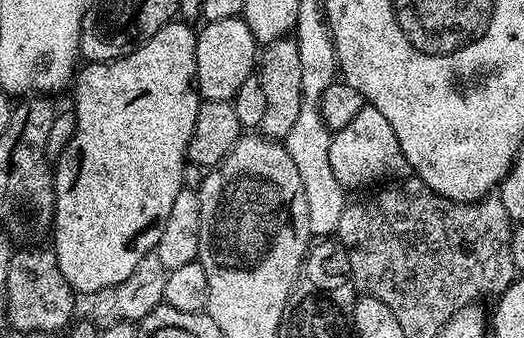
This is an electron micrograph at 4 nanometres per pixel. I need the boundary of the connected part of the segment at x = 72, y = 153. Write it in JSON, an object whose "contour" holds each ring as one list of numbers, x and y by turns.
{"contour":[[173,20,150,40,142,43,134,52,130,52,125,58,116,58,112,62,88,62,79,67,74,78,74,91,76,90,76,131,66,144,62,156,55,163,54,177,56,180,56,217,50,231,51,241,54,243,58,268,62,268,62,276,71,284,73,291,85,296,97,294,102,288,110,288,114,284,122,284,130,272,134,272,138,260,155,251,158,244,158,236,162,236,162,228,166,224,166,216,170,216,170,207,174,205,174,196,184,189,182,184,182,168,188,157,188,145,190,136,194,132,194,120,198,116,198,108,201,97,197,91,196,83,196,35,195,29,191,30,189,23,184,20]]}

